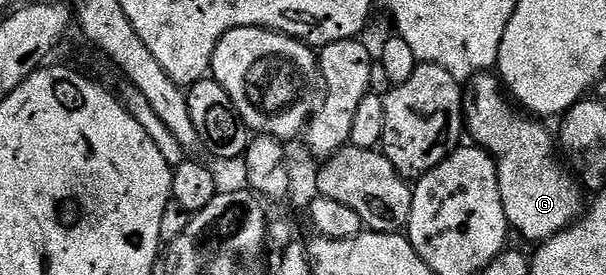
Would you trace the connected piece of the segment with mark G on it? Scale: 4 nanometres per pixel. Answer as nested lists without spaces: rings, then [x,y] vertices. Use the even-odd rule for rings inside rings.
[[[494,73],[476,74],[463,86],[463,120],[470,141],[486,150],[499,167],[501,204],[514,233],[542,244],[581,217],[585,201],[579,195],[580,183],[561,161],[552,131],[550,134],[542,121],[516,108]]]

